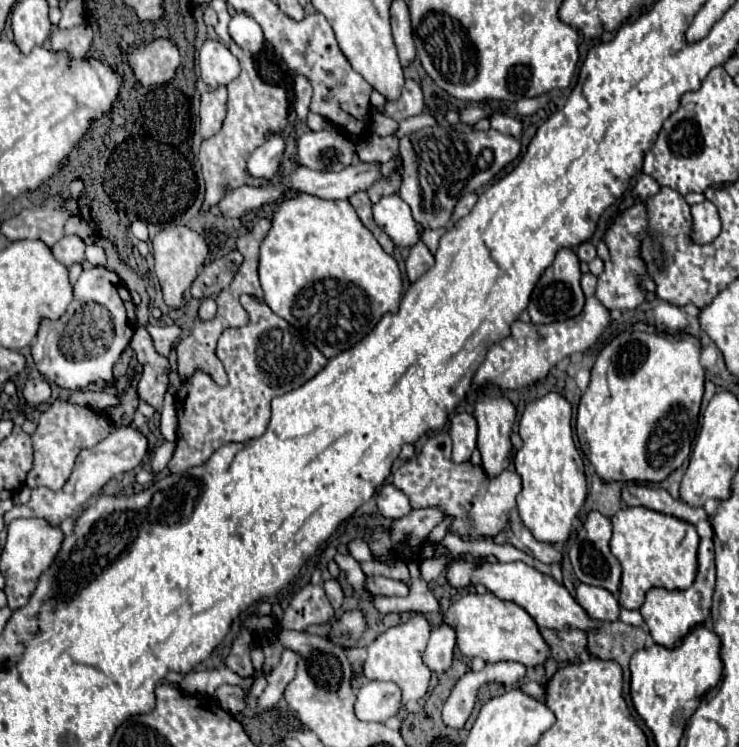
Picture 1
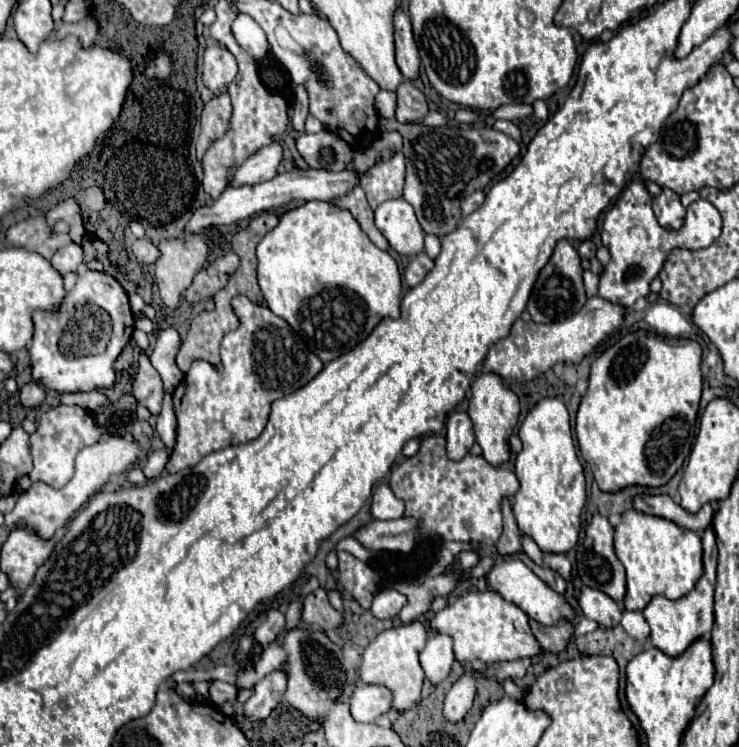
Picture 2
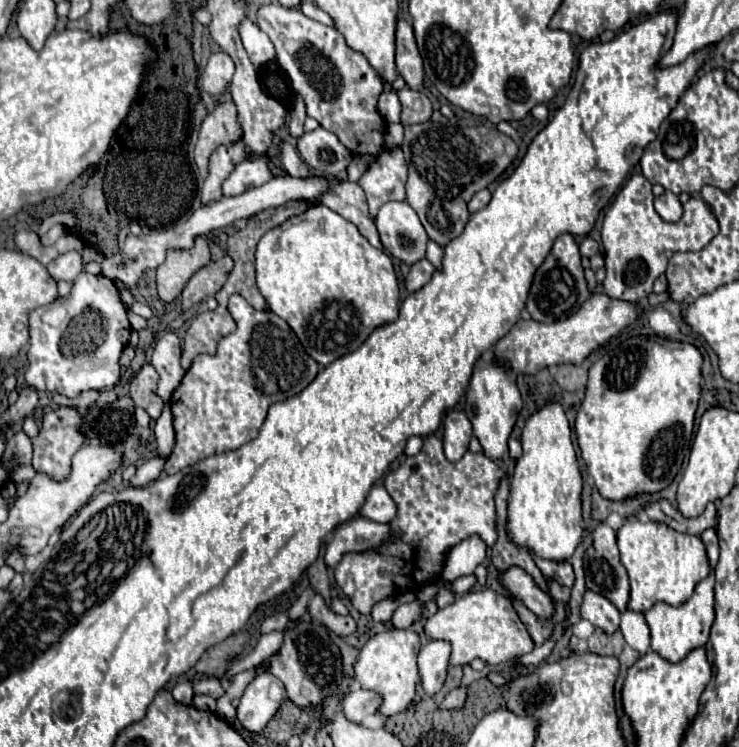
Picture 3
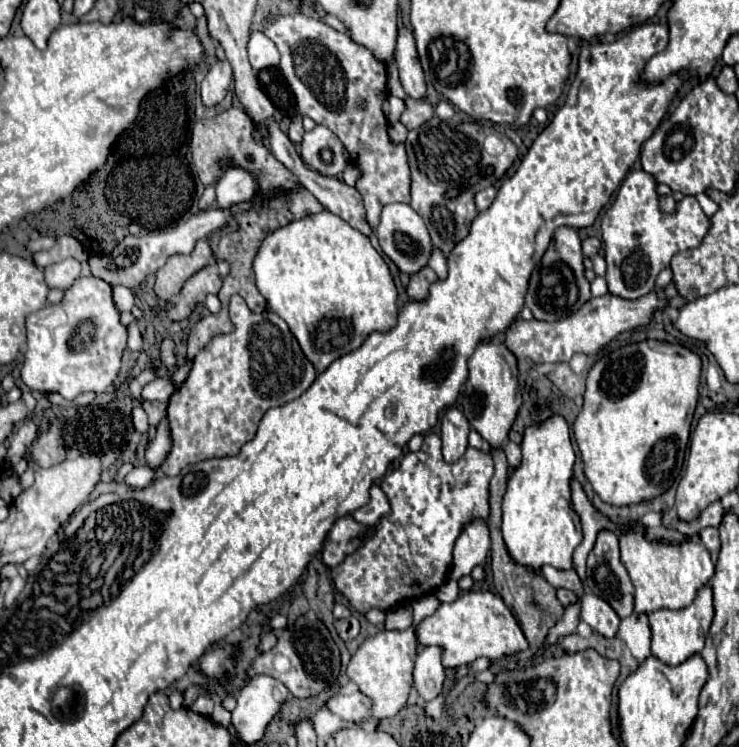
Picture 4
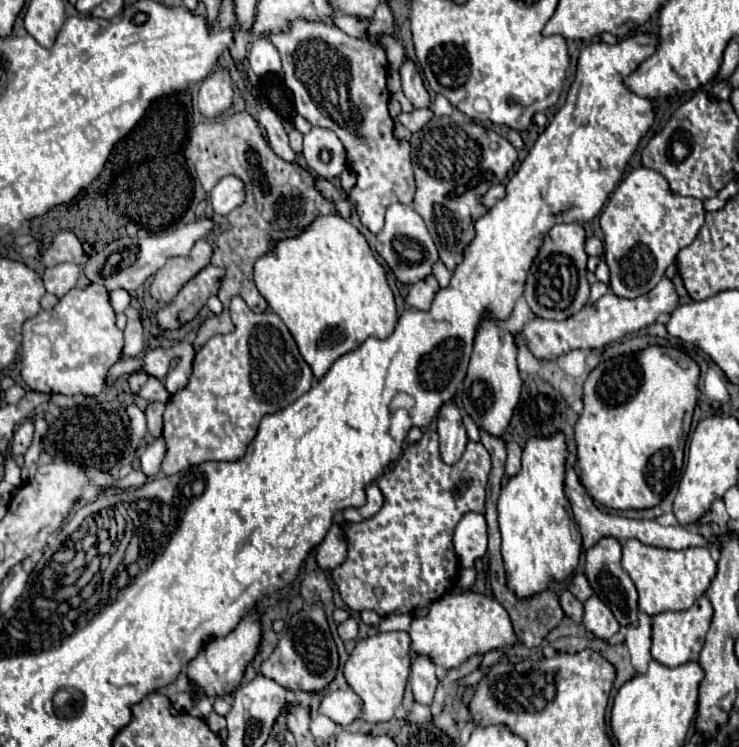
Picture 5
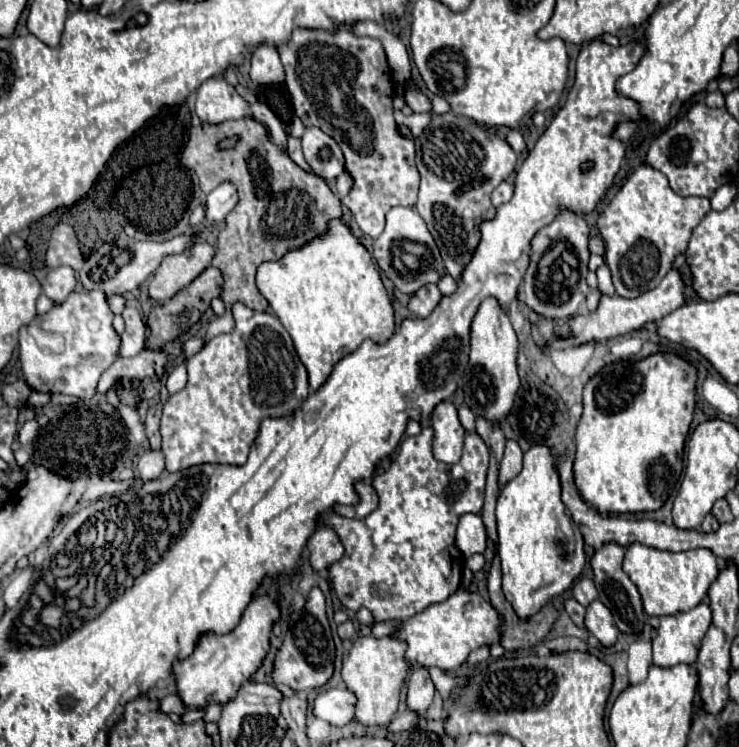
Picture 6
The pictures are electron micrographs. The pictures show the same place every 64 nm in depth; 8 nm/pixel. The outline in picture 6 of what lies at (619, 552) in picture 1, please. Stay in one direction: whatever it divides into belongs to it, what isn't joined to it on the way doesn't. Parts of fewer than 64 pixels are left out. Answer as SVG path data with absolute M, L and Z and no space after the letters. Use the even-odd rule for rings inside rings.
M634 542L626 546L624 572L638 588L644 612L648 616L668 616L686 612L704 600L710 584L718 576L718 562L708 548L696 548L688 552L662 552L658 548Z

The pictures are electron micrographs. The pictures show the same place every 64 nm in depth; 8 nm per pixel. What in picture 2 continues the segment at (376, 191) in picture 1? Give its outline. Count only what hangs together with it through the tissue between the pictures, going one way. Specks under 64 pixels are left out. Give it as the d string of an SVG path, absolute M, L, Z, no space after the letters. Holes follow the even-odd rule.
M396 152L394 158L390 158L388 162L378 162L376 166L372 166L366 172L366 176L362 176L360 186L364 188L372 208L382 204L384 200L400 198L402 186L404 186L404 156L402 156L402 152Z

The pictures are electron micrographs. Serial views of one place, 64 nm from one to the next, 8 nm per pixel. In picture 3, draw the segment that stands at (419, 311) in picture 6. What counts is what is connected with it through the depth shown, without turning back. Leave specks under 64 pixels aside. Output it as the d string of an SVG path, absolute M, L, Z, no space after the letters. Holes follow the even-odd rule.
M426 258L418 260L416 264L412 264L410 272L406 276L406 288L408 288L408 292L416 292L418 288L422 288L422 284L426 284L426 280L430 280L434 270L436 268Z

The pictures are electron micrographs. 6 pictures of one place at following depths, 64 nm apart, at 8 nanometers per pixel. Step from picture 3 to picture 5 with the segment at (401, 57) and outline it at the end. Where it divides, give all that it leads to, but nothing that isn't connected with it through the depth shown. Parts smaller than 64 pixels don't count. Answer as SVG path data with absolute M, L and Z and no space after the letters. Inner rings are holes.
M404 58L402 66L400 66L400 78L402 78L402 88L406 98L414 104L414 108L422 108L422 106L430 106L430 96L424 88L424 80L420 70L416 68L412 58Z

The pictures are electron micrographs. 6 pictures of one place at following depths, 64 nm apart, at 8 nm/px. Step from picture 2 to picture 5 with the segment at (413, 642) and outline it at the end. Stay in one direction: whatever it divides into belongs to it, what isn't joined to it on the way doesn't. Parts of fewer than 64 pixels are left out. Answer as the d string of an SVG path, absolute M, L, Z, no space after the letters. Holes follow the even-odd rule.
M378 632L356 644L344 666L344 678L364 702L364 720L376 724L394 718L396 708L404 700L410 674L410 646L412 640L408 632Z

